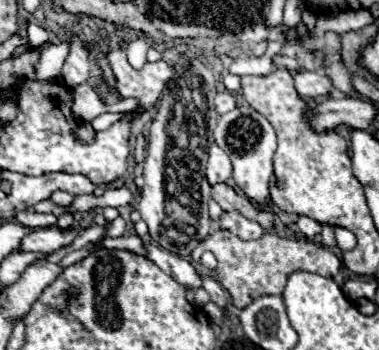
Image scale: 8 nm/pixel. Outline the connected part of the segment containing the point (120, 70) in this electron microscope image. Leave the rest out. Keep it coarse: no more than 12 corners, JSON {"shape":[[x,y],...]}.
{"shape":[[126,50],[108,53],[122,98],[150,108],[174,70],[164,60],[134,70]]}

